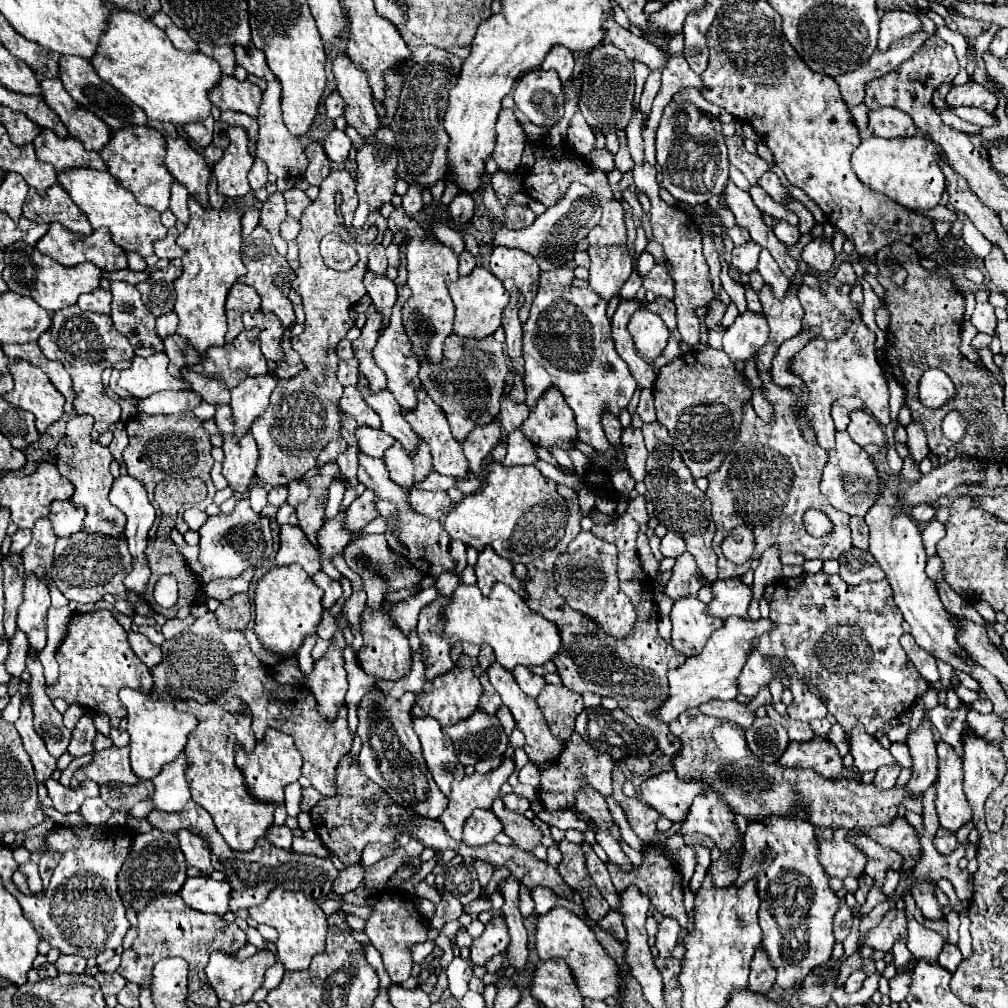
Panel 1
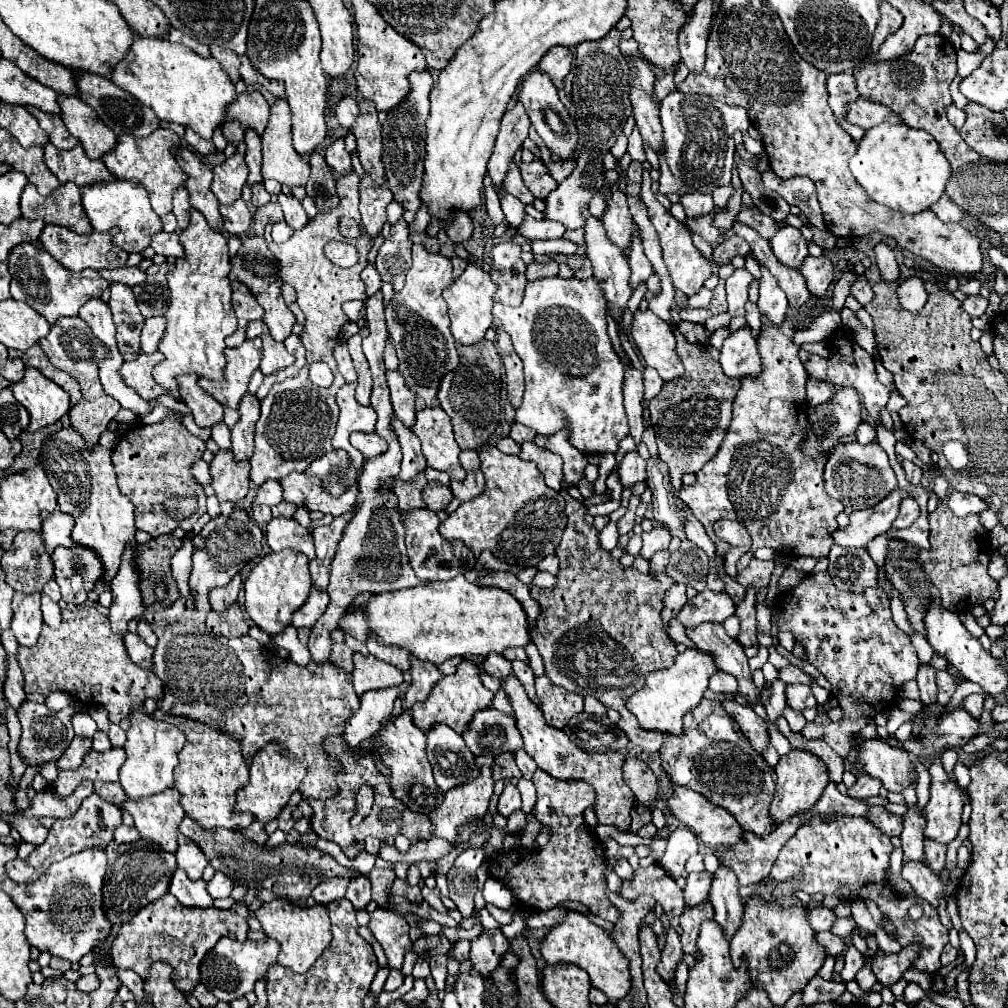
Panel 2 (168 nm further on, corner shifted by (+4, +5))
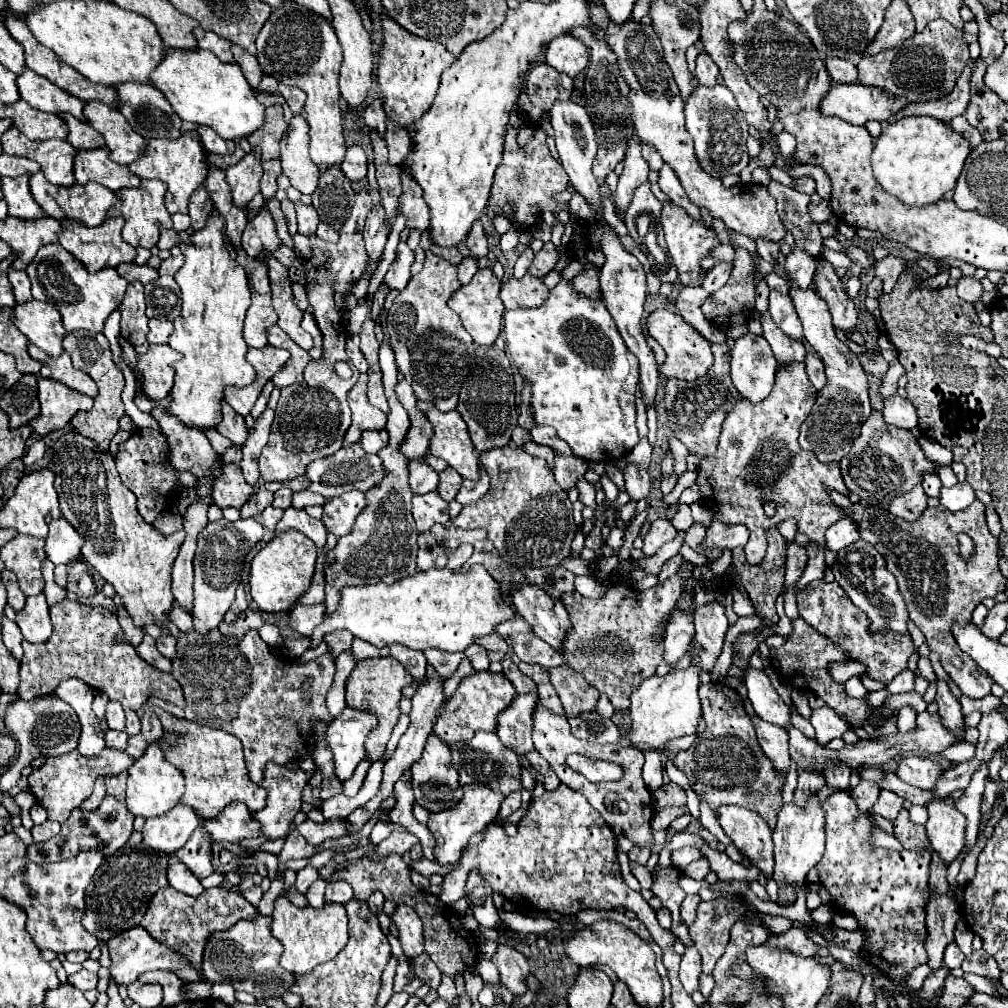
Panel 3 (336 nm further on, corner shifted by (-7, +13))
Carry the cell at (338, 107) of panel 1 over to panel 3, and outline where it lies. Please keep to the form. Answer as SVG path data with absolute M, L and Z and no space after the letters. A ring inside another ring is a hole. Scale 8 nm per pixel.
M380 99L370 101L370 103L364 107L362 117L364 117L364 123L366 123L368 127L378 129L378 131L384 135L384 131L386 131L386 125L384 125L386 113L384 113L384 109L382 109L382 101L380 101Z

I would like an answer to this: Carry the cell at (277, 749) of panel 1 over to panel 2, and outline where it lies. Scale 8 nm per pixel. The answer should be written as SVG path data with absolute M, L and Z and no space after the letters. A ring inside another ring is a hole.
M267 743L263 749L259 749L259 753L253 757L251 761L251 779L247 783L247 787L243 787L239 791L237 803L235 803L235 811L237 813L253 813L253 817L261 823L269 823L271 819L275 819L281 809L289 803L291 795L295 789L299 789L303 777L305 777L305 763L297 763L287 759L281 753L281 745L277 743Z

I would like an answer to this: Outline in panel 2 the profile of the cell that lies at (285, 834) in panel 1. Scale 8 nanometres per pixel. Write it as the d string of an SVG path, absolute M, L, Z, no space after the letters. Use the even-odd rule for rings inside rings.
M253 821L249 827L241 829L241 835L243 835L245 839L249 839L251 843L257 843L257 845L265 845L265 841L267 841L265 827L259 825L259 821Z

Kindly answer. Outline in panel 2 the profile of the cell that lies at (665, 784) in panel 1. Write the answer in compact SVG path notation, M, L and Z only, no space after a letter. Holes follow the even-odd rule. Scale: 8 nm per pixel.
M673 785L669 809L677 821L687 825L709 849L717 849L719 845L735 845L743 839L743 829L735 817L727 809L711 805L711 801L699 797L693 789Z

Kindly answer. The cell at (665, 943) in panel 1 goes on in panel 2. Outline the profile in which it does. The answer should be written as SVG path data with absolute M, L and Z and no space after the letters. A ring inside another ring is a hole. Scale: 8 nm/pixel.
M669 929L667 933L667 943L661 951L661 963L659 963L659 975L663 977L665 983L671 985L671 981L675 979L675 971L679 967L679 963L683 961L683 949L681 949L681 941L675 929Z

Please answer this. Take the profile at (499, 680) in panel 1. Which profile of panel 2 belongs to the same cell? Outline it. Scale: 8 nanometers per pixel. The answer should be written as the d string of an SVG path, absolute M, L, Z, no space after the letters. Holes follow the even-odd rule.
M509 677L507 681L501 683L501 687L509 693L513 713L517 719L517 729L521 731L523 737L523 749L527 755L537 763L539 769L549 773L555 779L563 781L585 781L593 787L595 791L595 815L597 821L603 825L613 825L619 831L629 831L631 827L631 807L635 803L635 795L631 793L629 785L623 781L623 763L625 755L619 751L605 751L605 753L585 753L579 747L571 743L571 739L565 735L565 731L549 727L541 709L527 697L523 685L515 679Z

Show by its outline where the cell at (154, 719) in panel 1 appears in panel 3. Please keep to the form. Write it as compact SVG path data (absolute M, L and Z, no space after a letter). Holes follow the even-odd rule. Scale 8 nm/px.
M158 739L152 745L148 745L146 753L140 759L136 759L134 765L128 769L126 803L134 815L144 815L144 817L162 815L170 807L174 807L176 801L180 801L180 797L184 793L184 781L182 781L182 771L178 767L170 765L164 757L164 753L170 749L172 749L170 743Z

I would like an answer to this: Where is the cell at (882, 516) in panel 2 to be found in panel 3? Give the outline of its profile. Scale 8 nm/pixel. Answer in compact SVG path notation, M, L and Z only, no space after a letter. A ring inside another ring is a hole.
M846 515L826 531L826 543L832 551L840 551L860 539L860 529L854 517Z

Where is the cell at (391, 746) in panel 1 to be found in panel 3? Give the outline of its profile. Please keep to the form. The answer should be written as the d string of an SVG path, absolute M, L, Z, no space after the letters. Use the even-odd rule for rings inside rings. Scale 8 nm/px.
M434 733L426 741L426 749L422 757L412 765L412 791L416 797L416 803L426 807L430 813L438 813L442 809L450 809L456 805L462 797L462 787L458 783L458 771L452 767L452 757L450 757L450 747L436 737Z

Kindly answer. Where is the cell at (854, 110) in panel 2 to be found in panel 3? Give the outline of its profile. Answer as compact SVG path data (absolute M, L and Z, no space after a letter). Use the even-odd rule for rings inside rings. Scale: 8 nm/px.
M860 83L832 87L820 105L824 115L840 117L850 125L864 125L870 119L888 121L904 107L904 99Z

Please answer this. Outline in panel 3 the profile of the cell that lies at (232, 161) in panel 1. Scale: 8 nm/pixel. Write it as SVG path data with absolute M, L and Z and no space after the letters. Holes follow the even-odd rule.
M246 153L236 165L226 169L226 183L232 189L232 201L236 207L246 207L250 199L260 191L262 167L254 153Z

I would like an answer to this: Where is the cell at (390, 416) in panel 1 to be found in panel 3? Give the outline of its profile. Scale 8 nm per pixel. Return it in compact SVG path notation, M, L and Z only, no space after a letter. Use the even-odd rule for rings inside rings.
M420 457L418 461L408 463L410 471L410 487L414 493L428 493L438 487L438 473L426 465L426 459Z

